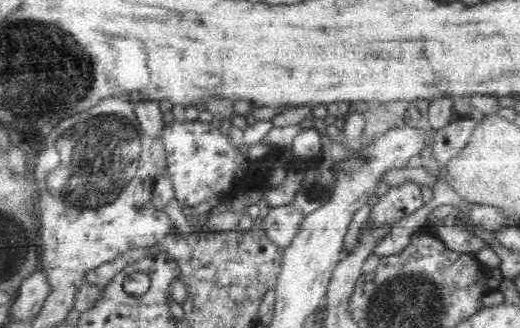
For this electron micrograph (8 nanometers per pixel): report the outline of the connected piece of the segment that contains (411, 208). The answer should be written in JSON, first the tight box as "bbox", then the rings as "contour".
{"bbox":[357,183,424,240],"contour":[[[404,183],[401,186],[390,188],[379,198],[378,203],[371,207],[365,223],[359,230],[357,240],[362,240],[363,232],[366,232],[368,228],[378,228],[382,224],[392,226],[402,218],[414,214],[424,205],[420,197],[420,187],[414,183]]]}

